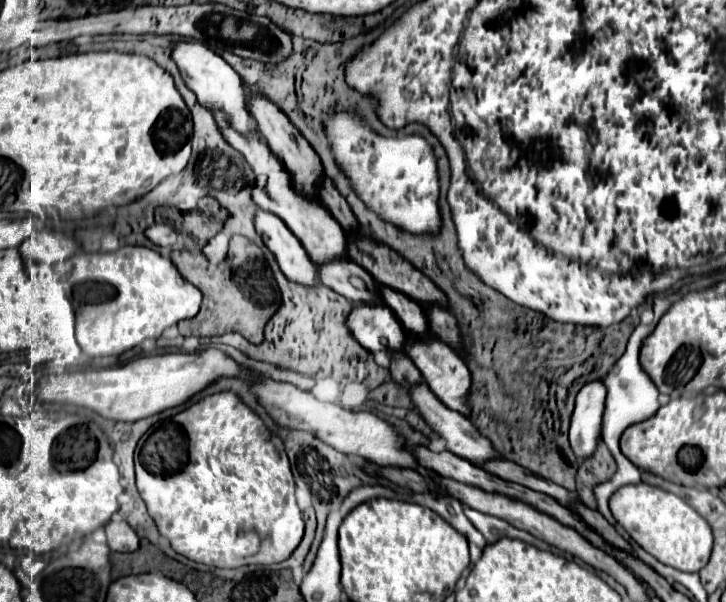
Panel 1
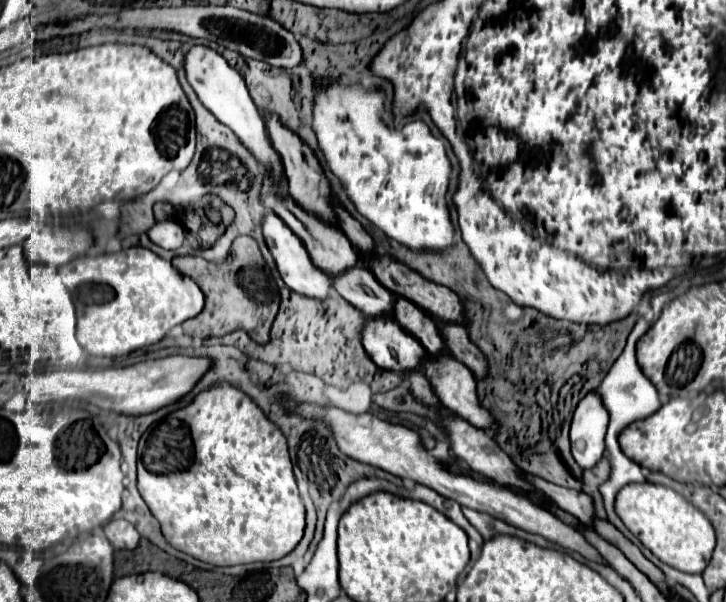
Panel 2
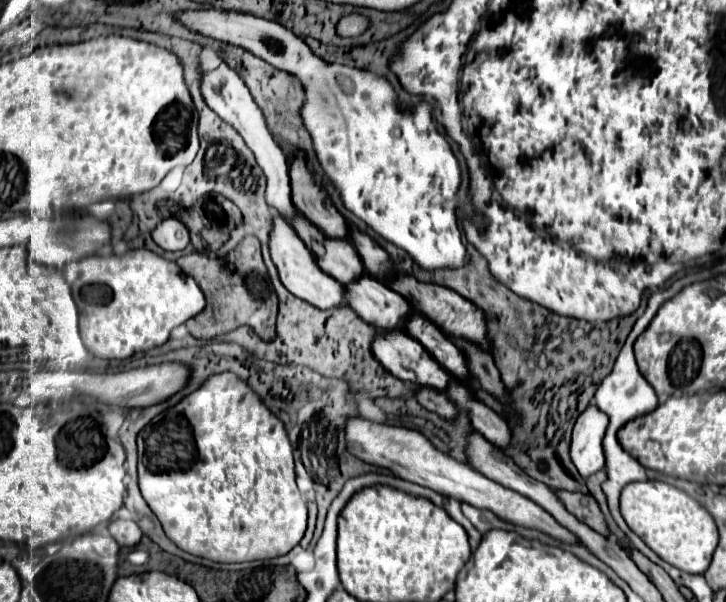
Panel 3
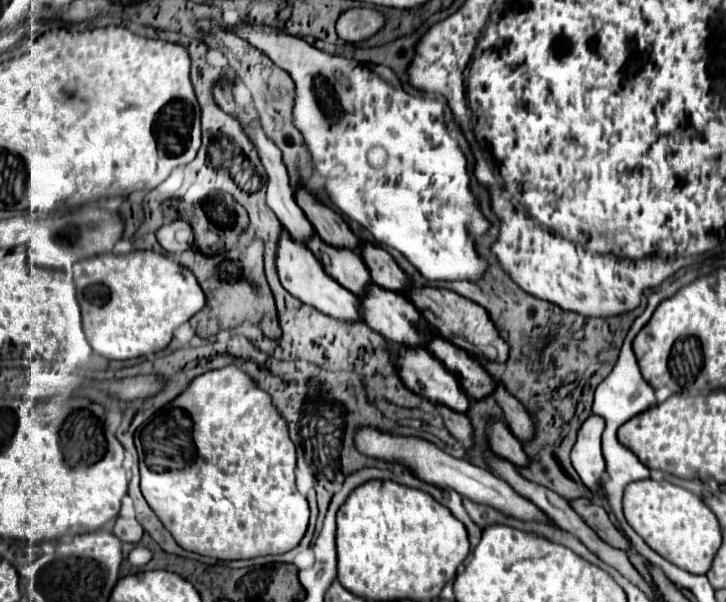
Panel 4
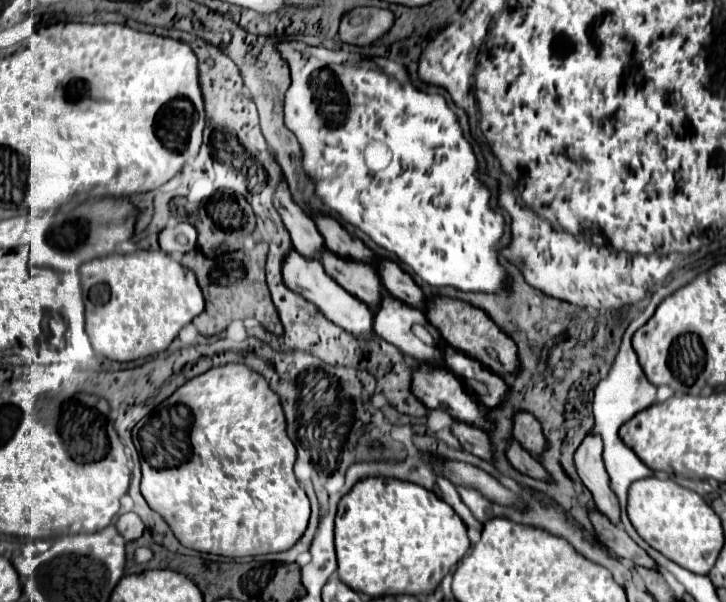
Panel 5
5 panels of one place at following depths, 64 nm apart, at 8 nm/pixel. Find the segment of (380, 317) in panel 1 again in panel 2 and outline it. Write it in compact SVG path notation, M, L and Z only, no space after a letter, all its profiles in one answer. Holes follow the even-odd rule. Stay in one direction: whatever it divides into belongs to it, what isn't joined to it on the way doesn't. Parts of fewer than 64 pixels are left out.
M372 318L372 320L366 320L360 334L362 334L364 350L370 354L370 358L380 368L406 372L406 370L412 370L412 368L422 368L422 360L428 356L424 346L420 346L420 342L416 342L416 338L406 334L402 330L402 326L396 322L396 318Z

